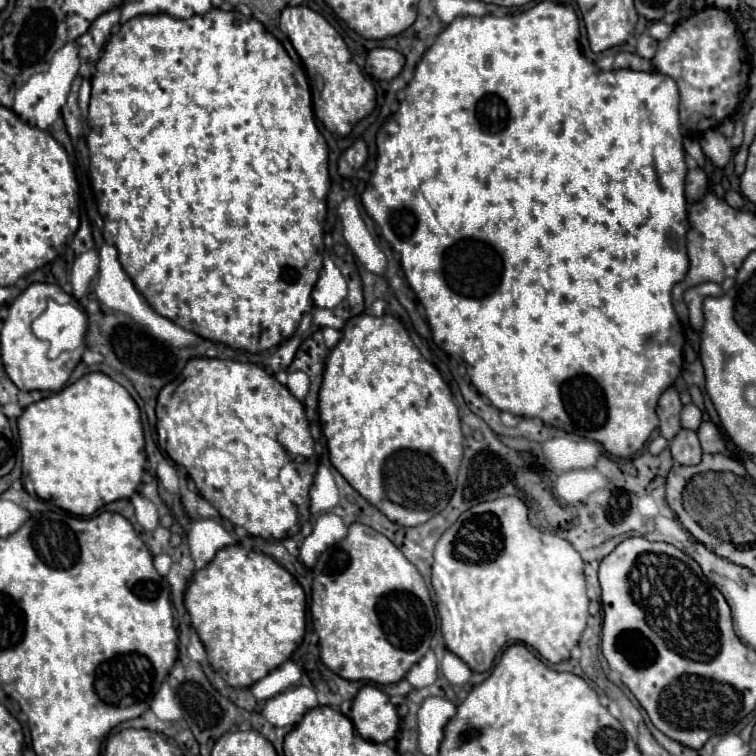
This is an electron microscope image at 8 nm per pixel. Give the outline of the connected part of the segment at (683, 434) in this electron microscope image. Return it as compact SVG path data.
M680 430L670 442L672 458L678 464L696 464L698 462L698 436L692 430Z

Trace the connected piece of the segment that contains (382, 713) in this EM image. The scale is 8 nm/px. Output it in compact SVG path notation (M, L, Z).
M366 684L360 688L352 702L350 718L358 734L370 742L388 742L396 736L400 724L396 706L373 684Z

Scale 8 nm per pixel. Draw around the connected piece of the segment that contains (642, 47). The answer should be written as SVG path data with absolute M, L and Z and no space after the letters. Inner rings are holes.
M646 32L638 38L638 46L636 46L636 52L642 56L642 58L654 58L654 52L656 52L656 40L652 36L648 36Z

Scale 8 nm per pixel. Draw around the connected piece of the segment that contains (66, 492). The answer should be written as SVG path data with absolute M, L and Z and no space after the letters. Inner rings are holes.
M90 372L64 390L24 408L24 414L18 418L18 432L24 458L24 488L30 494L34 490L42 500L52 500L58 508L74 516L92 516L104 504L130 498L142 480L146 452L138 404L124 386L102 372Z

